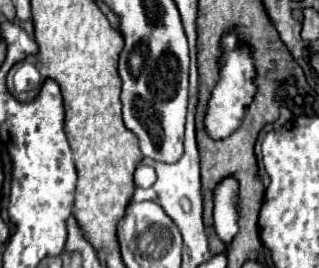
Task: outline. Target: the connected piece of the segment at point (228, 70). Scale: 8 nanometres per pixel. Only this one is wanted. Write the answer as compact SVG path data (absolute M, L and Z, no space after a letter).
M236 33L224 35L222 47L224 47L222 75L220 75L218 85L212 91L212 97L208 101L208 111L206 111L206 129L208 129L210 137L214 137L214 139L224 139L234 129L238 129L244 109L252 101L252 95L256 91L256 87L254 87L254 61L250 57L250 47L238 45Z

